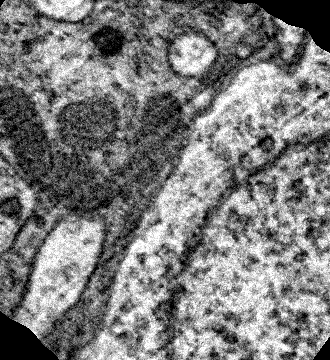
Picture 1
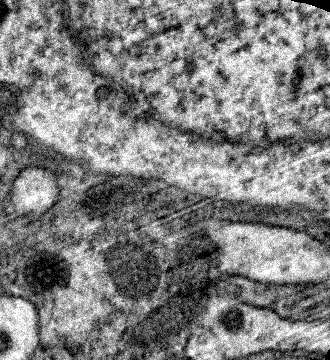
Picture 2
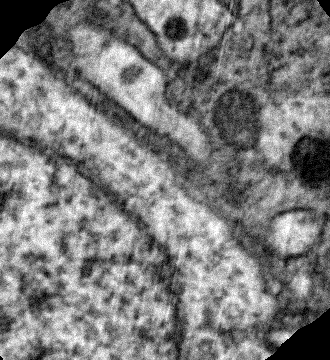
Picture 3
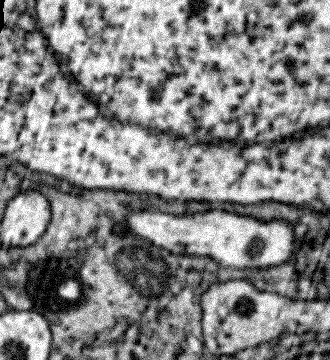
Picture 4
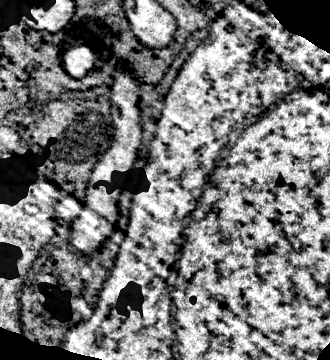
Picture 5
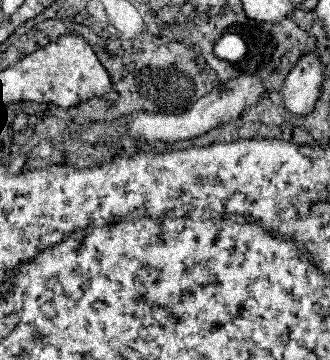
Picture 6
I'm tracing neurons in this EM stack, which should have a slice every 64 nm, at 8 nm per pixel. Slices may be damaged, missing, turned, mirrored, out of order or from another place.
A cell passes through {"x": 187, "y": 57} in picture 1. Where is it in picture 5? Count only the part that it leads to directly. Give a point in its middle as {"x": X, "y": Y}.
{"x": 152, "y": 23}

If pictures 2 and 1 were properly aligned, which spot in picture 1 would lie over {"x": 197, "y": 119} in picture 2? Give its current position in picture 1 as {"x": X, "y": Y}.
{"x": 215, "y": 228}

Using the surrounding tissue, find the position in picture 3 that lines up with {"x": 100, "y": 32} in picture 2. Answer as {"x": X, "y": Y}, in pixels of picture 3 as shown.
{"x": 149, "y": 341}

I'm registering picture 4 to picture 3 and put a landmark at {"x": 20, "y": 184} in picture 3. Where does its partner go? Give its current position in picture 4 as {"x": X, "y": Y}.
{"x": 280, "y": 91}

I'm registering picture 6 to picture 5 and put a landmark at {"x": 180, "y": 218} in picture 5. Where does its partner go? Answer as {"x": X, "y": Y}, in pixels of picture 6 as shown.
{"x": 138, "y": 211}

